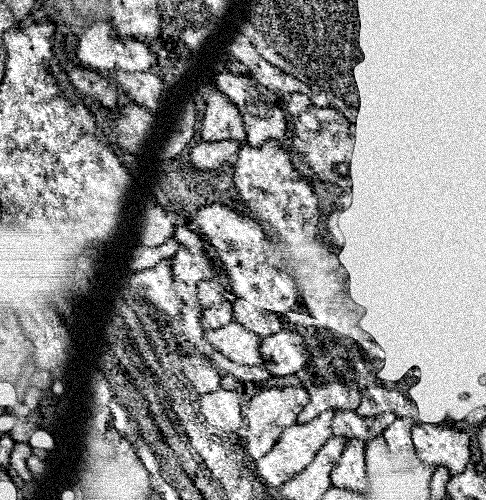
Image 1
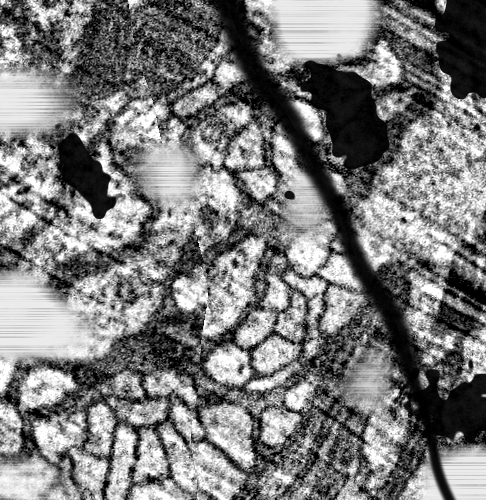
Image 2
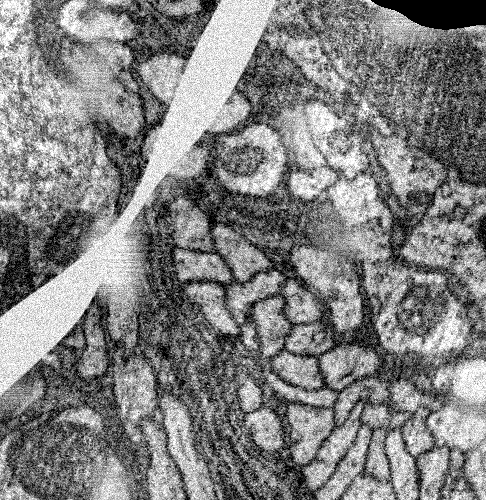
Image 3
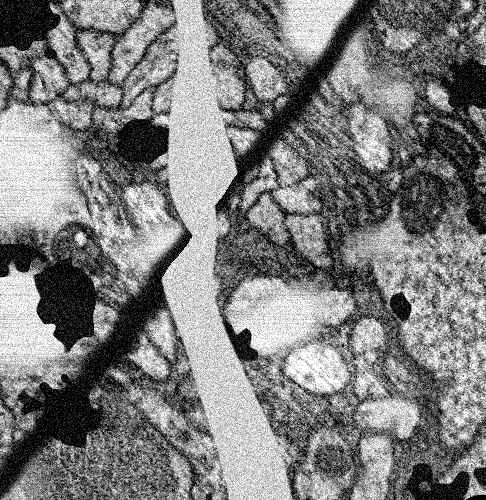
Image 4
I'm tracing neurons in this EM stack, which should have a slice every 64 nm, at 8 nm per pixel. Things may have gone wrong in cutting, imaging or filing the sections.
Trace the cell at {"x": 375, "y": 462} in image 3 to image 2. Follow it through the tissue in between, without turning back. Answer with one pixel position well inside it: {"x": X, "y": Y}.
{"x": 151, "y": 461}

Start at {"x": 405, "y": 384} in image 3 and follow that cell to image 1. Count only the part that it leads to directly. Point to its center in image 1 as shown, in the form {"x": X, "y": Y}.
{"x": 375, "y": 400}

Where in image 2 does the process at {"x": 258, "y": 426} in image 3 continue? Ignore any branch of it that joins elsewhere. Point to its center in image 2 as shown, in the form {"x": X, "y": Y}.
{"x": 277, "y": 424}

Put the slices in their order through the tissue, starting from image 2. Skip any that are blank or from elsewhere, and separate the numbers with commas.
2, 1, 4, 3

